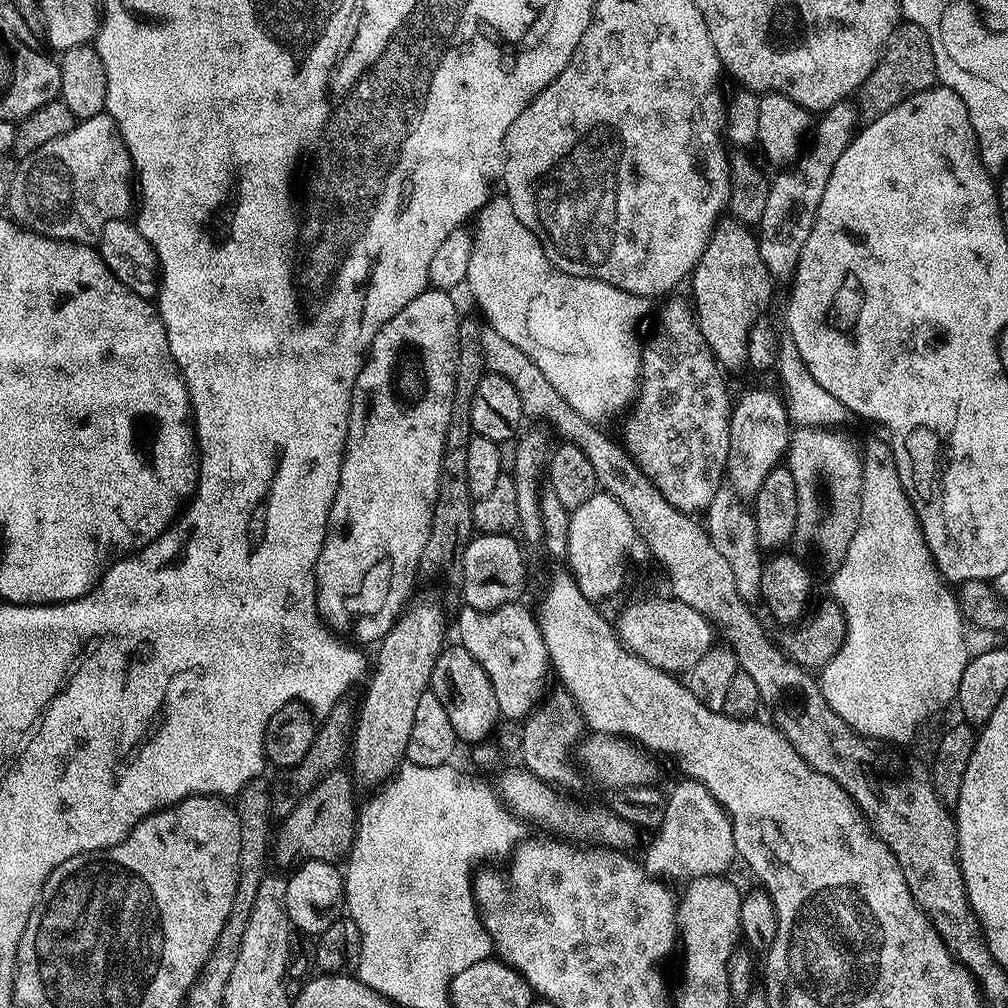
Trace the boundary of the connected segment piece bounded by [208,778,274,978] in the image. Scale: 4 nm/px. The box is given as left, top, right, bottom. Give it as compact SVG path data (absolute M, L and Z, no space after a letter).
M257 778L255 780L251 780L250 782L246 782L246 786L242 786L242 790L237 792L234 797L234 807L236 809L236 813L238 814L238 822L240 823L240 833L242 834L242 850L240 851L240 877L238 878L238 890L234 894L234 906L230 910L230 918L226 918L226 926L222 926L222 934L218 934L218 942L214 946L212 953L210 954L208 961L212 963L212 968L208 966L208 976L226 976L230 978L230 970L234 970L234 962L238 958L238 954L240 953L240 943L242 942L242 934L246 934L246 922L250 918L250 910L254 910L254 902L258 898L258 886L262 882L262 878L266 874L266 868L264 868L264 863L267 860L270 860L270 832L268 836L268 812L270 816L270 809L274 804L274 796L270 791L268 792L268 784L264 781L264 778Z

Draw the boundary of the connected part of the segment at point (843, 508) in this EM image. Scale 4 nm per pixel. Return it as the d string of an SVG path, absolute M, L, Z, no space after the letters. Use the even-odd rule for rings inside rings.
M797 427L791 431L784 459L793 475L798 495L798 517L793 539L798 545L814 548L831 565L845 557L861 517L861 460L859 449L841 431ZM830 494L830 502L825 497Z

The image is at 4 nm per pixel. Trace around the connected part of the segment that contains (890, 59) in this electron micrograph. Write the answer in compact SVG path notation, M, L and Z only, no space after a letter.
M901 22L890 34L880 61L876 63L866 82L862 82L859 92L855 93L854 108L861 121L877 120L882 114L886 114L886 110L898 106L898 102L933 87L936 83L934 50L930 46L926 30L922 30L922 26L917 24Z

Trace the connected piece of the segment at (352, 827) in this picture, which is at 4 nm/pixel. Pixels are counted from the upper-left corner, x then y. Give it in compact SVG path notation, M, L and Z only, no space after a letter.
M337 770L326 774L313 788L307 789L297 799L296 803L288 809L287 816L283 817L280 833L274 836L274 860L277 860L282 867L291 869L293 866L299 866L307 860L326 860L336 862L347 857L352 851L352 842L356 839L358 829L358 806L356 810L356 792L352 789L354 780L347 771Z

